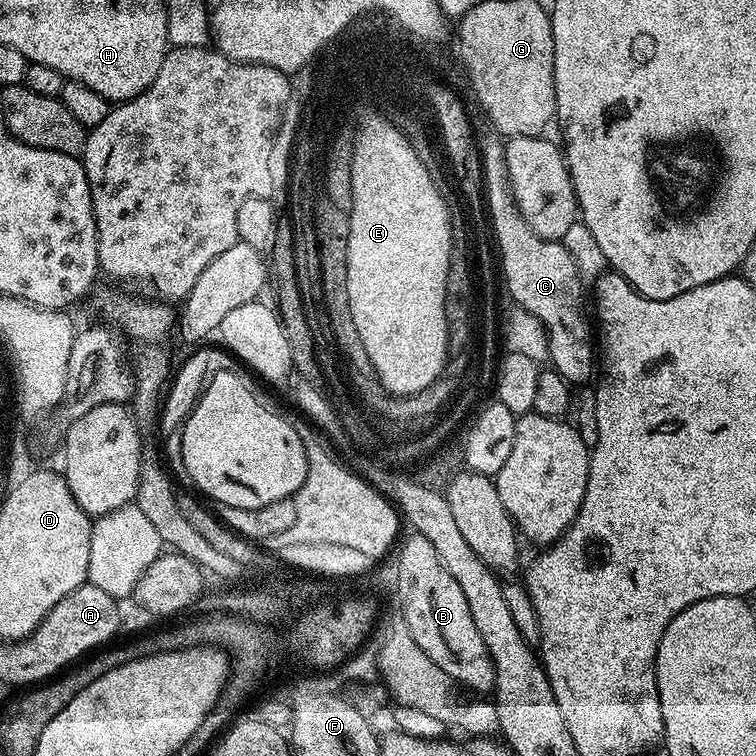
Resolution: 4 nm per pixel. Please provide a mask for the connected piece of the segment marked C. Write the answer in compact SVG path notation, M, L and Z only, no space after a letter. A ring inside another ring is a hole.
M496 140L482 144L482 196L484 200L488 199L488 216L492 219L492 232L500 247L504 284L512 295L512 304L517 309L528 311L545 328L551 367L569 385L584 384L591 376L593 379L598 364L594 328L589 313L588 316L584 313L585 281L567 246L559 240L547 240L534 234L534 230L524 220L508 181L504 144Z

